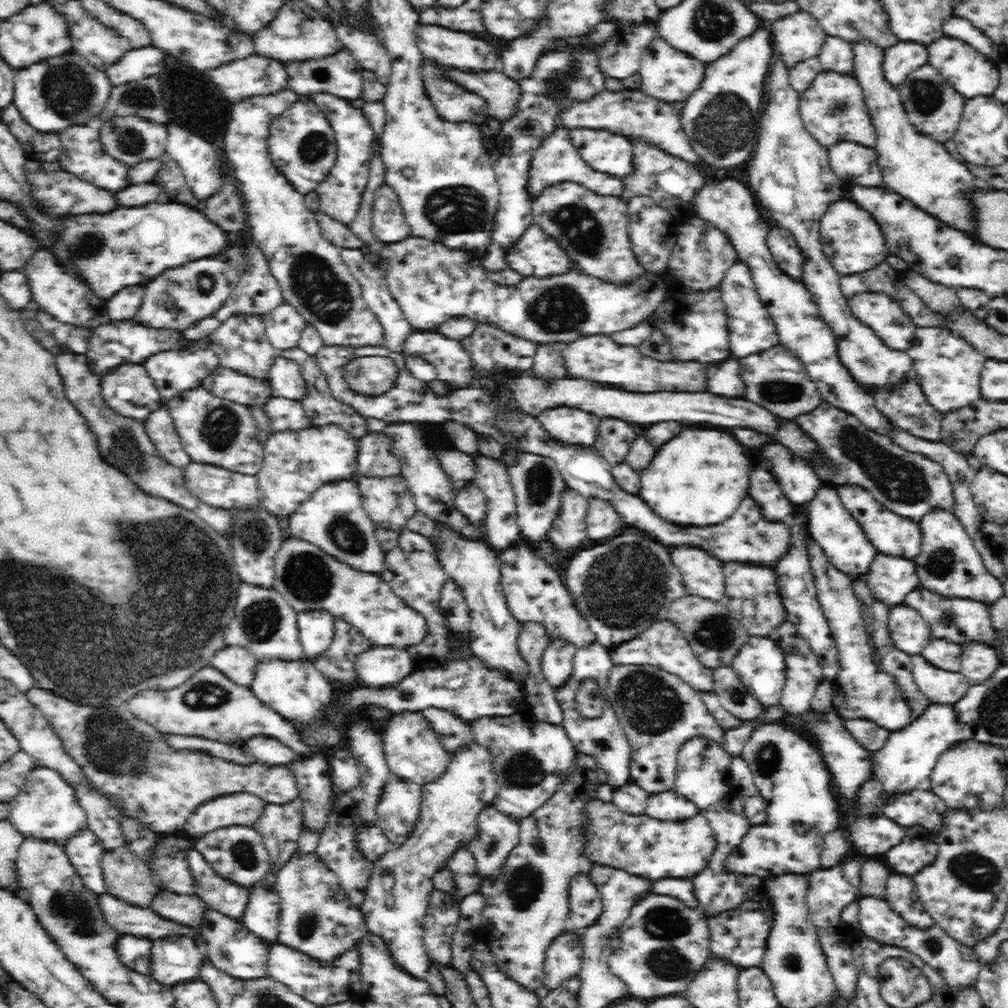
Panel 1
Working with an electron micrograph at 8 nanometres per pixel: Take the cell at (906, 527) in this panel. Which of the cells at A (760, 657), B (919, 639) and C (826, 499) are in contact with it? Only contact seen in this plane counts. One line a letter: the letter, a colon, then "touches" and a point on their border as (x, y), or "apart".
A: apart
B: apart
C: touches (855, 518)

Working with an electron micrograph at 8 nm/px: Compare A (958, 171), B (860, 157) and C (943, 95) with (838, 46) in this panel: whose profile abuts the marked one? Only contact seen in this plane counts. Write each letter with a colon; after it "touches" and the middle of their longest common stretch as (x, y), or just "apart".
A: touches (854, 57)
B: apart
C: apart

